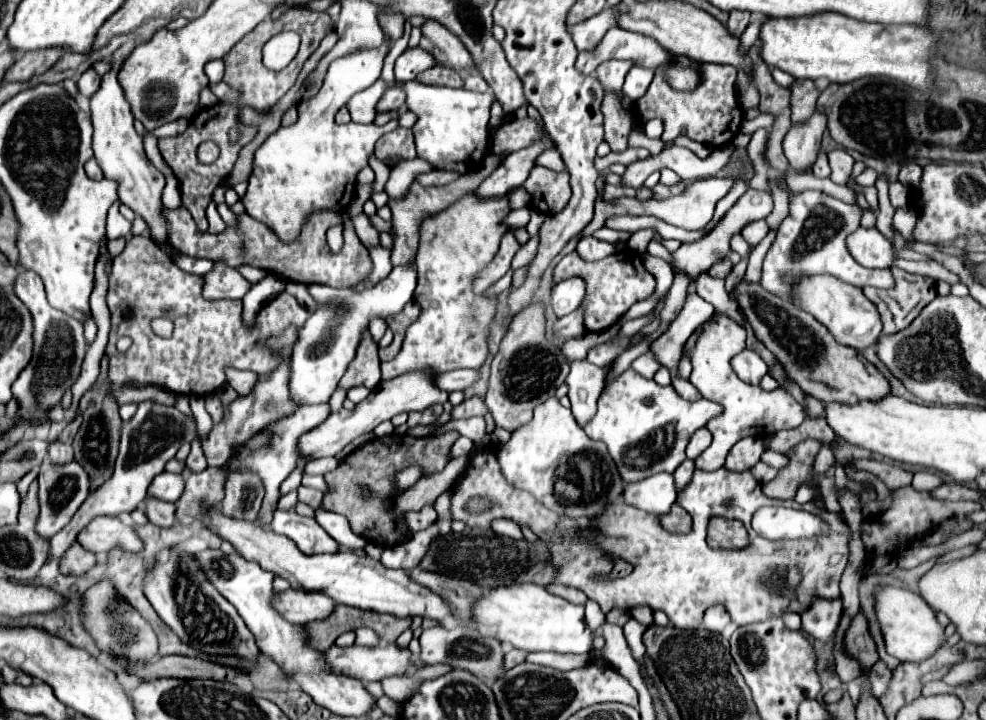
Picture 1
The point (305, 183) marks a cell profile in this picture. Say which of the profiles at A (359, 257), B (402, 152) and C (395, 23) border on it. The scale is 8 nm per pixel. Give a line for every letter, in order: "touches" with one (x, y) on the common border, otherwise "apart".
A: touches (300, 227)
B: touches (382, 135)
C: touches (389, 35)

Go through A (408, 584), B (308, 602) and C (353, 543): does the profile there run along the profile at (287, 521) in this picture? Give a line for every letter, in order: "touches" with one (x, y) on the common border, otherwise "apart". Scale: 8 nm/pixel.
A: touches (297, 545)
B: apart
C: touches (325, 531)

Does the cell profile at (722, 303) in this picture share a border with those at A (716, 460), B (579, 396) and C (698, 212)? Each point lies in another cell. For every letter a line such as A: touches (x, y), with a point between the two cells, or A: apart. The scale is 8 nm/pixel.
A: touches (732, 319)
B: apart
C: apart

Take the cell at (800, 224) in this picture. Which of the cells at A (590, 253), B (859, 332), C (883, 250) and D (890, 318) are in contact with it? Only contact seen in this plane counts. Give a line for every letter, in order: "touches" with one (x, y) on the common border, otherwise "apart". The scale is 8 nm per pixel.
A: apart
B: touches (823, 274)
C: touches (857, 261)
D: touches (883, 288)

